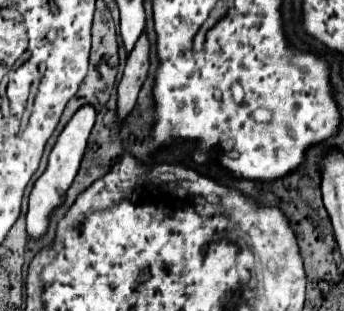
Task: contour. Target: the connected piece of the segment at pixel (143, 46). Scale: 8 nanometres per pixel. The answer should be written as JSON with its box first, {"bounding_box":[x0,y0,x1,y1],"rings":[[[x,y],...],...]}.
{"bounding_box":[117,33,149,121],"rings":[[[143,33],[127,59],[123,77],[117,87],[117,119],[119,121],[127,119],[127,115],[133,111],[139,89],[147,77],[147,71],[149,71],[149,41],[147,41],[147,35]]]}

